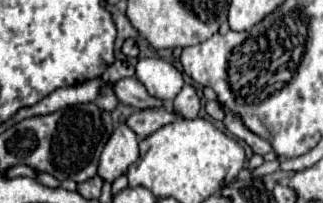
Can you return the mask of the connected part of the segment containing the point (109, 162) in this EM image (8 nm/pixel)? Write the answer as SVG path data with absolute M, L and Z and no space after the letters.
M121 122L109 142L105 144L105 150L101 152L99 160L99 176L107 182L113 182L119 174L127 172L127 168L139 158L139 140L133 130Z

